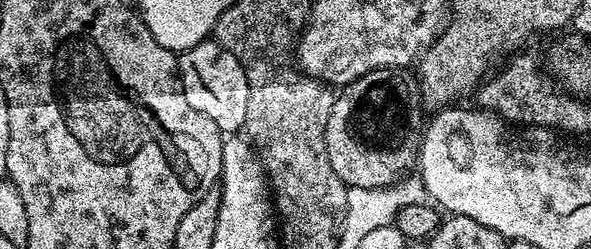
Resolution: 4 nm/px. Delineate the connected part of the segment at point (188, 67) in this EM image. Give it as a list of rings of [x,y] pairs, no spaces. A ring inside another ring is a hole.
[[[205,40],[179,55],[178,69],[180,85],[184,87],[186,100],[190,100],[190,108],[198,108],[202,116],[210,116],[221,132],[236,132],[243,127],[250,88],[246,84],[246,72],[242,72],[242,64],[238,64],[233,54],[215,40]]]

